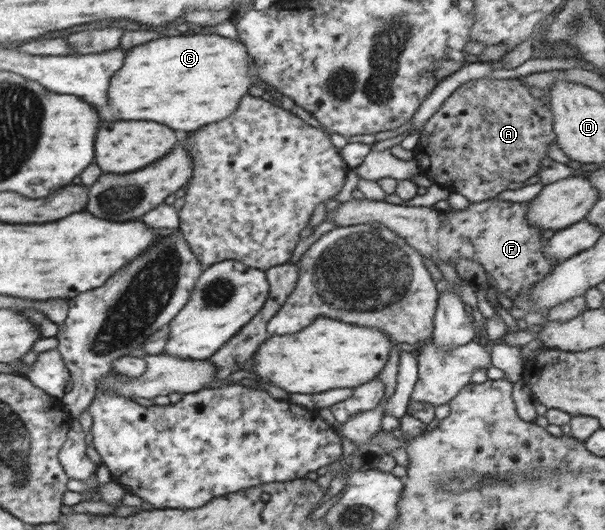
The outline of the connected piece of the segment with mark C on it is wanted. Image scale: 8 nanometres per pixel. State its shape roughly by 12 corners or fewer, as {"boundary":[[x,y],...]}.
{"boundary":[[215,34],[132,47],[116,121],[219,123],[254,84],[244,45]]}

